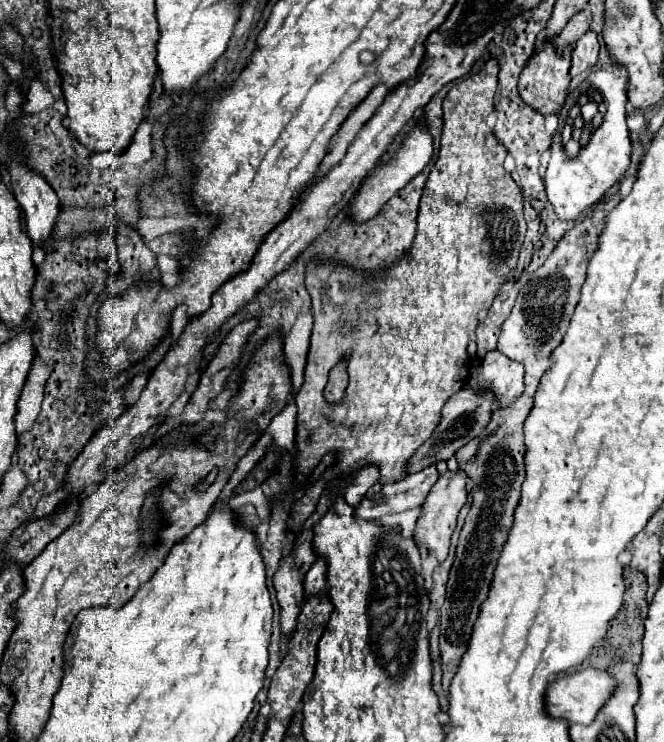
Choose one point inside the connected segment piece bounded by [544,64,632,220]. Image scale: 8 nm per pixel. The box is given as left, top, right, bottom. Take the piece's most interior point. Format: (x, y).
(573, 185)

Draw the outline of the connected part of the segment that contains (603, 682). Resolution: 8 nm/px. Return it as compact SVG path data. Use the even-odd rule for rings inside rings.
M584 668L576 674L560 676L552 682L546 694L546 708L548 708L548 714L552 714L554 718L566 718L570 722L588 726L594 722L604 702L608 702L608 698L612 698L612 692L616 690L618 690L618 682L610 672L596 670L596 668Z

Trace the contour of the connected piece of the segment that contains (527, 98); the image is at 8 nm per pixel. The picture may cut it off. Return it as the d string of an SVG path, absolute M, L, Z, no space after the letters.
M540 44L536 54L528 60L526 68L520 74L518 80L518 92L524 100L524 104L532 106L538 114L542 116L550 116L550 114L558 114L564 106L566 94L568 94L568 86L570 86L570 46L564 48L564 52L558 56L554 44Z

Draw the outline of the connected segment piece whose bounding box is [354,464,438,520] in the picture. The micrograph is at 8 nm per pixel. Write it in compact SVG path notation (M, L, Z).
M436 464L426 466L420 472L408 474L400 482L384 486L384 490L376 500L364 498L354 510L354 514L356 518L362 518L362 520L374 520L386 514L398 514L408 508L422 506L424 498L428 496L428 490L434 486L436 480L438 480Z

